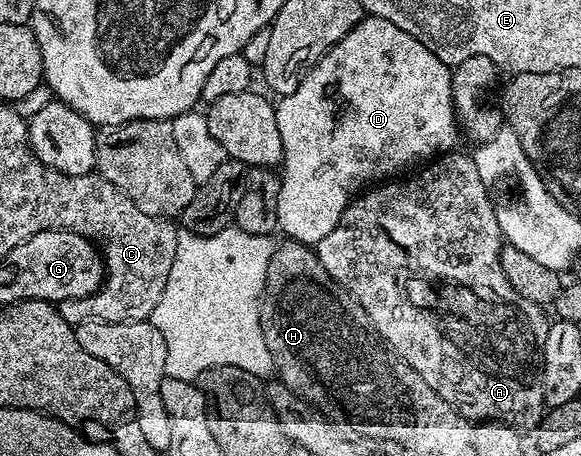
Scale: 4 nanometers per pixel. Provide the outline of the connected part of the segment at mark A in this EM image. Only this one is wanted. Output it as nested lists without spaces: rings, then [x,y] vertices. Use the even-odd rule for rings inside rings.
[[[443,154],[414,173],[419,173],[419,175],[414,175],[411,179],[399,178],[397,181],[386,181],[381,185],[374,185],[363,190],[361,194],[351,199],[336,229],[332,229],[332,233],[328,233],[328,237],[324,237],[324,241],[316,245],[318,260],[320,265],[324,265],[324,269],[328,269],[330,278],[335,279],[365,309],[374,330],[378,332],[378,338],[406,366],[411,367],[440,398],[448,401],[461,415],[465,415],[471,421],[497,421],[508,424],[519,433],[530,433],[537,427],[547,410],[542,388],[542,350],[546,334],[550,332],[551,320],[546,319],[546,311],[541,306],[525,300],[509,284],[508,277],[501,268],[504,240],[498,224],[495,204],[490,204],[490,197],[486,193],[488,185],[483,182],[469,154],[454,154]]]

